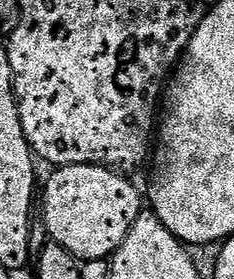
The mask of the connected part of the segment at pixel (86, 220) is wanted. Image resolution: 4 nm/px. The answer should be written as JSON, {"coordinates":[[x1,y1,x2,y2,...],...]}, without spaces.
{"coordinates":[[66,164,55,169,56,172,48,180,48,185,44,188,44,219,42,225,44,231,48,234,48,239,51,243,62,246,77,260,83,262,85,260,108,260,112,253,115,252,117,246,124,241,126,234,130,234,130,226,134,226,134,222,140,217,142,211,142,192,135,188,130,181,127,180,127,175,121,174,119,171,103,168,100,164]]}

